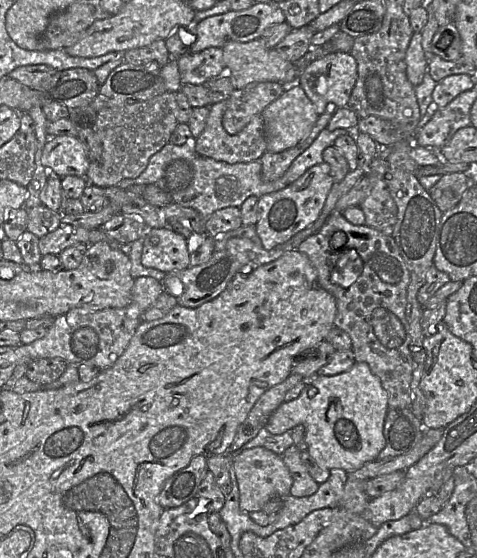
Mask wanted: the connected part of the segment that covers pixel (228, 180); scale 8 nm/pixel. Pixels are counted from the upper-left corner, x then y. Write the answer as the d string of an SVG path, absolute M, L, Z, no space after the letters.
M323 129L313 143L301 153L280 178L266 182L261 177L262 164L260 160L229 164L198 155L192 143L181 146L168 142L161 150L152 155L144 171L136 178L122 179L118 187L127 189L130 186L154 184L166 191L173 203L197 210L204 217L217 210L227 207L240 207L250 196L263 195L279 191L298 178L309 168L323 163L323 151L332 146L335 140L344 134L352 134L346 129Z

